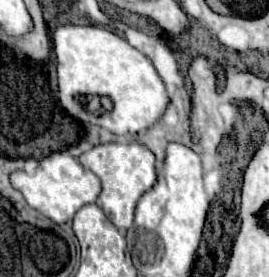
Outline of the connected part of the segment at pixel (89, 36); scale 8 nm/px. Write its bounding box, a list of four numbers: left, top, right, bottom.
[53,25,169,135]

